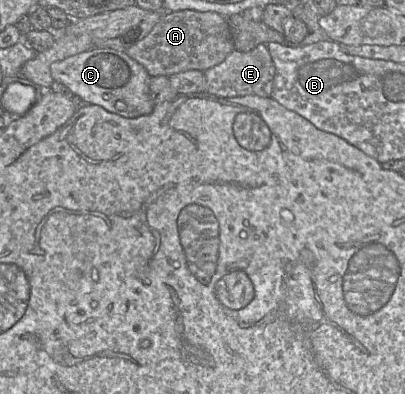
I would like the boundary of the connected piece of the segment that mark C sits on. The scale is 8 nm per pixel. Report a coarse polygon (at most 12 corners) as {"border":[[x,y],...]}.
{"border":[[123,50],[52,63],[54,81],[123,117],[154,109],[151,76]]}

